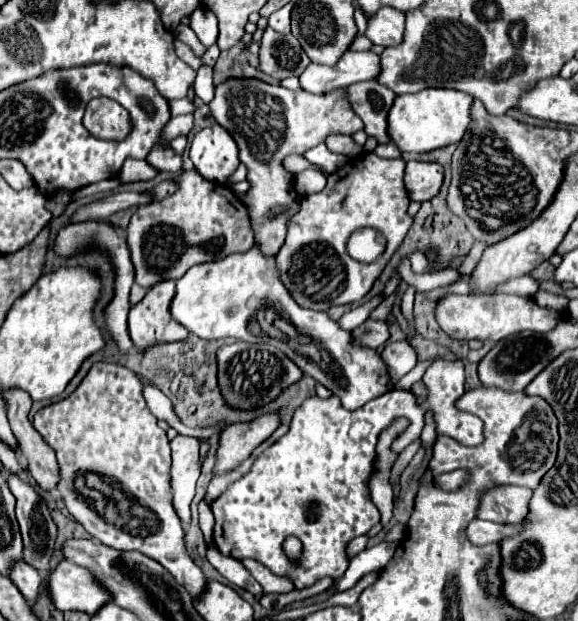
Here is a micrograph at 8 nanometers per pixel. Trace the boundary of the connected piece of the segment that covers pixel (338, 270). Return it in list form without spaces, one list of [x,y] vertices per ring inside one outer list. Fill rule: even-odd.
[[[364,152],[340,168],[338,174],[330,174],[322,192],[304,196],[302,208],[290,222],[286,242],[276,256],[280,280],[302,308],[328,310],[336,304],[358,302],[368,294],[412,224],[406,214],[410,200],[402,182],[404,168],[402,158],[386,160],[374,152]],[[360,228],[376,228],[386,240],[386,250],[370,264],[354,260],[346,250],[348,238]]]

